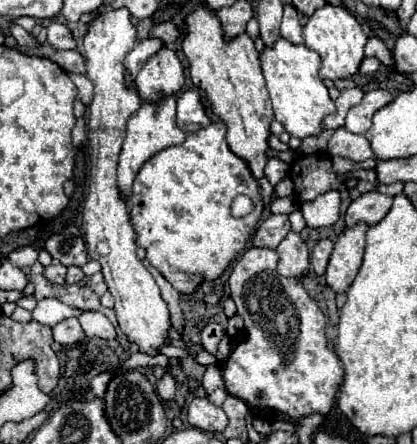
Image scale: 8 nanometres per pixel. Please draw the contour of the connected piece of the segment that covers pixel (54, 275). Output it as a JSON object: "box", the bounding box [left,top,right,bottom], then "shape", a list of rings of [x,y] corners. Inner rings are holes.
{"box":[45,262,67,284],"shape":[[[55,262],[55,264],[45,268],[45,278],[49,282],[53,282],[53,284],[63,284],[65,282],[65,274],[67,274],[67,268],[63,264],[59,264],[59,262]]]}

